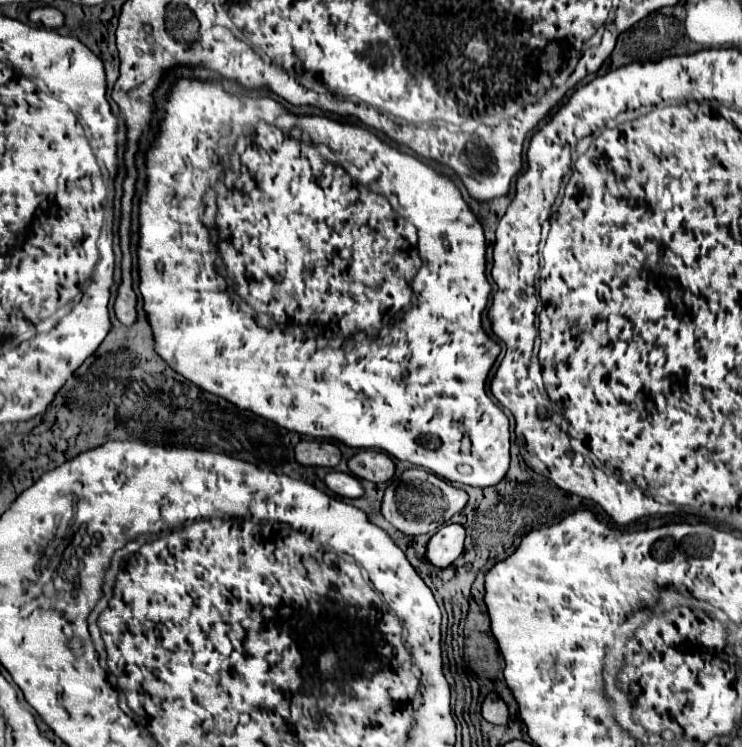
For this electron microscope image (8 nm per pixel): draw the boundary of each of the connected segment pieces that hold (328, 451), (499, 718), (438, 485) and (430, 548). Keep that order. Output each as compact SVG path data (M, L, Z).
M306 441L294 445L294 459L304 467L336 467L340 463L340 451L328 441Z
M496 693L486 695L480 713L492 725L506 725L508 723L508 707Z
M408 469L402 475L388 481L380 511L384 519L404 535L422 535L436 533L442 525L446 525L446 521L450 521L452 515L462 511L466 501L468 501L466 491L452 487L434 473L424 469Z
M446 525L436 535L430 537L426 545L424 559L434 567L448 567L462 553L466 529L462 525Z

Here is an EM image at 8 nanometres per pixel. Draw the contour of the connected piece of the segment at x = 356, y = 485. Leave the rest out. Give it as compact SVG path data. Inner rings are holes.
M336 471L334 473L328 473L324 477L324 483L326 483L326 487L332 493L336 493L340 497L354 499L354 497L360 497L364 493L360 481L354 475L350 475L350 473L336 473Z

